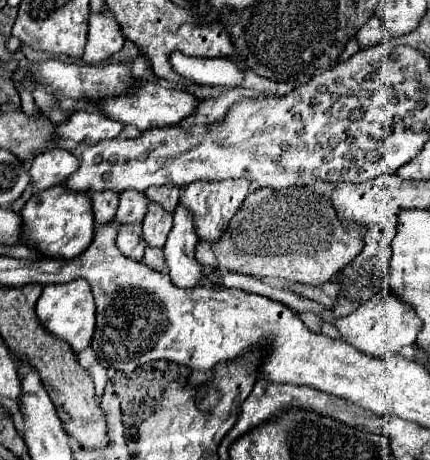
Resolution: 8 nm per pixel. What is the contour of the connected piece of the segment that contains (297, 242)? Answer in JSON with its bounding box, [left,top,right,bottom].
[197,188,363,284]

